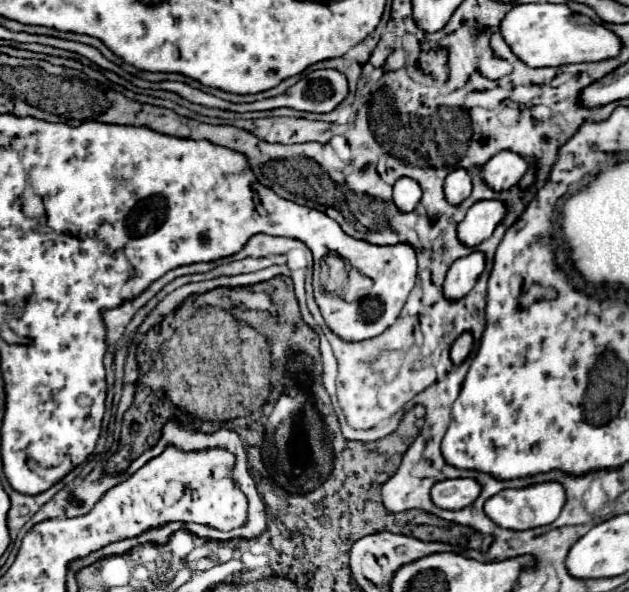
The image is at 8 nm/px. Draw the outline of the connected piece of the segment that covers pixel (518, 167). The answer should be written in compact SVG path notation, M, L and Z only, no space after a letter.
M501 151L483 165L483 177L493 191L507 191L521 181L527 169L529 165L517 153Z

